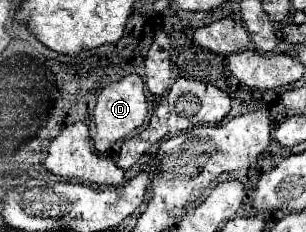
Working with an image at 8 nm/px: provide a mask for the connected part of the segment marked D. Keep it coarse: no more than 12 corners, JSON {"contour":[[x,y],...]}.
{"contour":[[138,74],[108,84],[94,108],[94,146],[108,152],[148,114]]}

